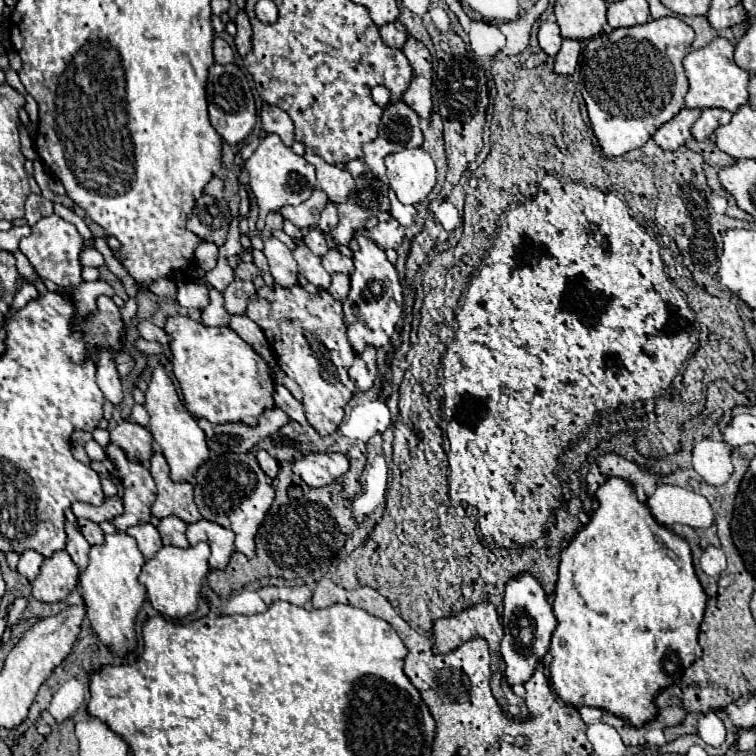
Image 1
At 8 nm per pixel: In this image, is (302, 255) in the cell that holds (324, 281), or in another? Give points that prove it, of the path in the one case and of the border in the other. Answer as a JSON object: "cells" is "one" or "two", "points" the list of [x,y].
{"cells":"one","points":[[313,265]]}

